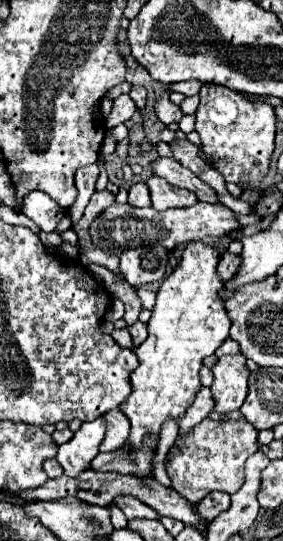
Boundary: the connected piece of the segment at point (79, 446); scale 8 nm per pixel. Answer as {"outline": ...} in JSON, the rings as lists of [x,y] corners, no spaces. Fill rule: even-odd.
{"outline":[[[97,418],[93,422],[85,422],[75,432],[71,442],[59,446],[57,460],[67,476],[75,478],[91,468],[91,460],[99,454],[99,444],[103,436],[105,436],[105,420]]]}

